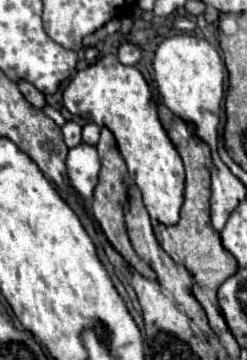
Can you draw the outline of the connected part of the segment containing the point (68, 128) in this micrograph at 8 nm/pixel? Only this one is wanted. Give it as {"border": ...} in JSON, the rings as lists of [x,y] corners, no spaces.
{"border":[[[68,120],[68,122],[62,126],[64,142],[66,142],[66,146],[68,146],[68,148],[74,148],[74,146],[78,146],[78,144],[82,142],[80,132],[82,132],[80,124],[76,124],[76,122],[72,122],[72,120]]]}

